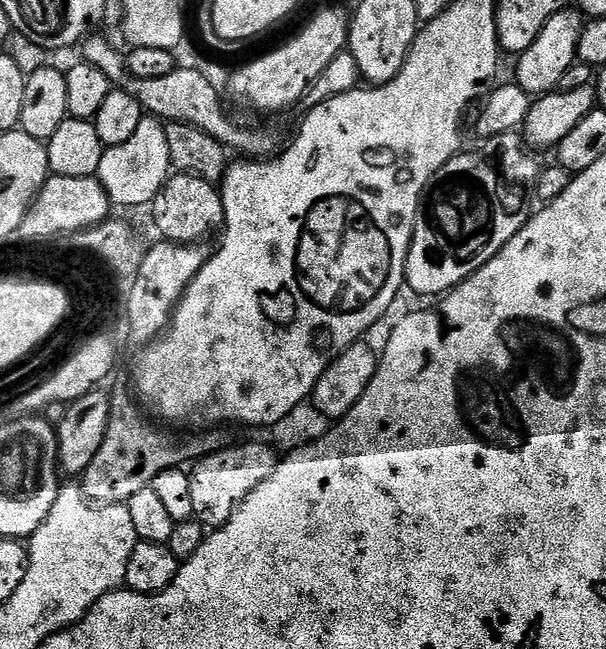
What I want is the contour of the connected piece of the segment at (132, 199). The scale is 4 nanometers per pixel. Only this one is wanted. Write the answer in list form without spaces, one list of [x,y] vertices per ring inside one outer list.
[[[146,114],[134,135],[113,148],[105,148],[96,176],[106,190],[109,201],[120,208],[140,208],[151,205],[173,171],[166,127],[156,117]]]

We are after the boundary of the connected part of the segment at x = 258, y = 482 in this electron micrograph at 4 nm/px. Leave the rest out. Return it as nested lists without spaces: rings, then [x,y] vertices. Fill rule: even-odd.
[[[265,444],[226,446],[220,452],[212,452],[195,461],[196,469],[190,472],[190,498],[194,498],[194,517],[205,529],[222,527],[236,512],[236,507],[274,474],[278,452],[275,447]]]

